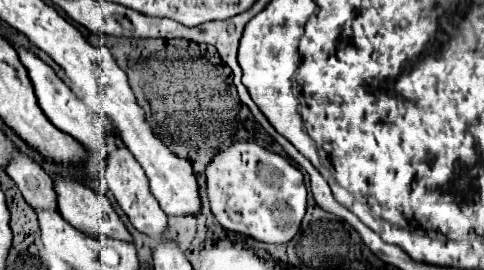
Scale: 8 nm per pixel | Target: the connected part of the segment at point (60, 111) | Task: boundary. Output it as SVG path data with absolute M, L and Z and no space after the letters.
M16 48L18 56L20 56L20 62L24 64L24 68L28 70L28 76L32 80L32 86L34 86L34 92L36 92L36 98L38 98L38 106L42 108L42 112L46 114L46 118L62 132L70 134L72 138L76 138L80 144L84 146L90 146L90 148L100 148L104 144L104 136L106 136L106 116L94 116L74 94L72 90L56 76L56 72L46 64L42 62L34 52L30 52L28 48Z

